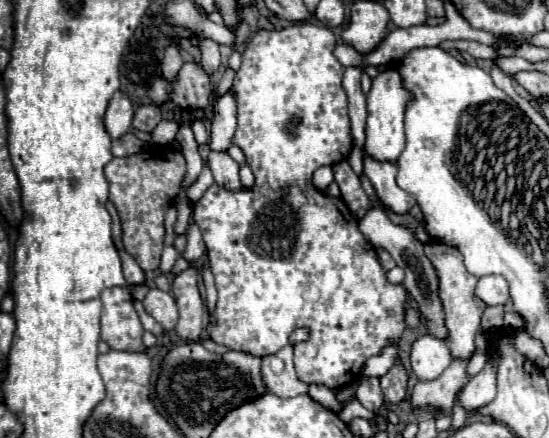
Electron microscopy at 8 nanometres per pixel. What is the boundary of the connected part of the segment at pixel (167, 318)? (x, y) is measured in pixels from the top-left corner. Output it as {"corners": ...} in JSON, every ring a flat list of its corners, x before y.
{"corners":[[154,287,154,289,148,291,148,295,146,295,146,299,142,303,144,303,146,313,152,315,166,331,176,327,178,309,171,293,164,293,164,291]]}

